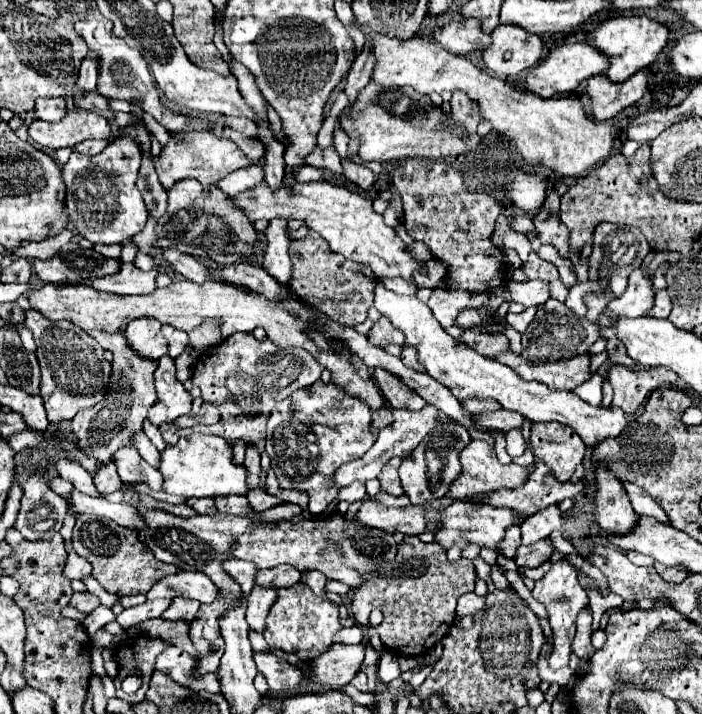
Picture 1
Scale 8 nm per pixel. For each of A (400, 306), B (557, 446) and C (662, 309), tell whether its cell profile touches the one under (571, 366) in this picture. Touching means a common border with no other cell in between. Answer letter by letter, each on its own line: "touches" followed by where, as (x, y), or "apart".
A: touches (528, 380)
B: apart
C: apart

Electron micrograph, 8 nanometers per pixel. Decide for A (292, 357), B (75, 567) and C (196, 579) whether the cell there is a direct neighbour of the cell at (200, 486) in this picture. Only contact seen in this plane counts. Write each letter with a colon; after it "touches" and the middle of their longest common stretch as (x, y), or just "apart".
A: touches (223, 438)
B: apart
C: apart

